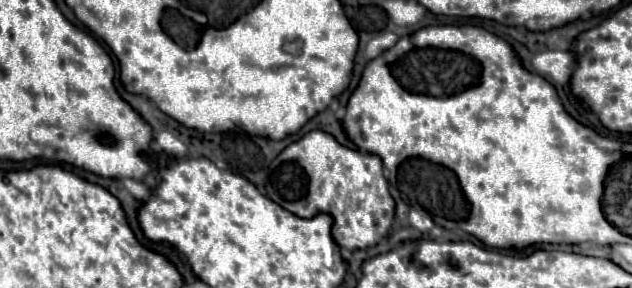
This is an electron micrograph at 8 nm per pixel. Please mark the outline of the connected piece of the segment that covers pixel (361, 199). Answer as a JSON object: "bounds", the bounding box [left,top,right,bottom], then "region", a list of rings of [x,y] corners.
{"bounds":[266,131,396,251],"region":[[[324,131],[306,133],[270,163],[266,195],[286,211],[304,219],[318,213],[332,215],[332,235],[340,247],[350,251],[380,243],[394,221],[396,203],[382,173],[382,159],[344,147]]]}

